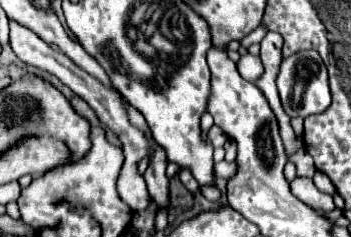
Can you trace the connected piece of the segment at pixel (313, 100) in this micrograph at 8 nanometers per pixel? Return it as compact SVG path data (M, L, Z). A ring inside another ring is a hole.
M305 50L305 52L295 52L293 56L285 58L281 62L281 70L277 76L277 88L281 94L281 102L285 112L293 116L311 116L325 112L331 104L331 92L329 92L329 82L327 82L327 68L321 60L321 56L315 50Z

